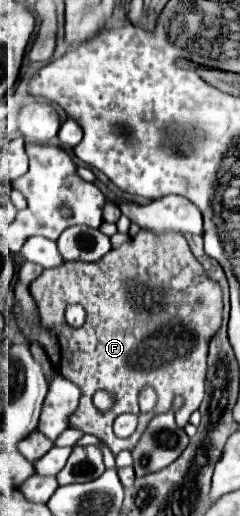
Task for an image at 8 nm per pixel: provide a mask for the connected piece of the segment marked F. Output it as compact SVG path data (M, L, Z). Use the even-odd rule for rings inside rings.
M139 230L137 236L129 238L119 248L109 250L99 262L63 262L57 268L43 270L29 288L39 312L39 342L43 344L49 360L59 360L57 372L71 378L81 388L81 400L77 412L71 416L71 426L83 430L85 434L97 436L105 442L113 454L121 450L133 450L135 442L141 438L151 416L169 412L173 408L175 396L183 396L183 406L173 410L177 424L183 428L189 416L199 408L205 392L205 370L207 370L207 348L213 334L221 326L223 302L221 288L217 282L209 280L203 266L195 260L189 250L185 236L181 234L153 234L151 230ZM71 302L83 304L87 318L81 328L71 328L65 322L65 306ZM145 386L151 386L157 394L157 404L149 412L141 412L139 394ZM99 388L107 388L115 396L115 406L101 414L91 398ZM133 412L139 420L137 430L129 438L117 438L113 434L113 422L119 414Z

